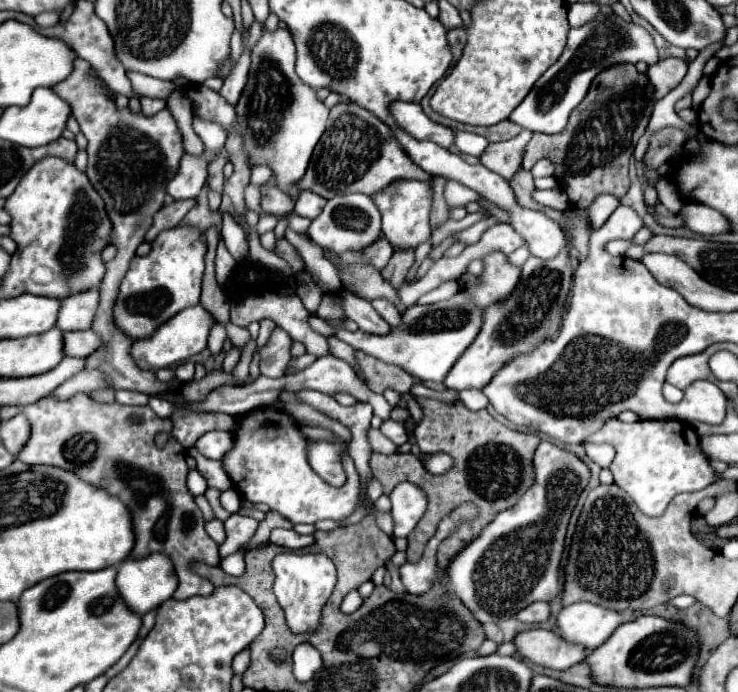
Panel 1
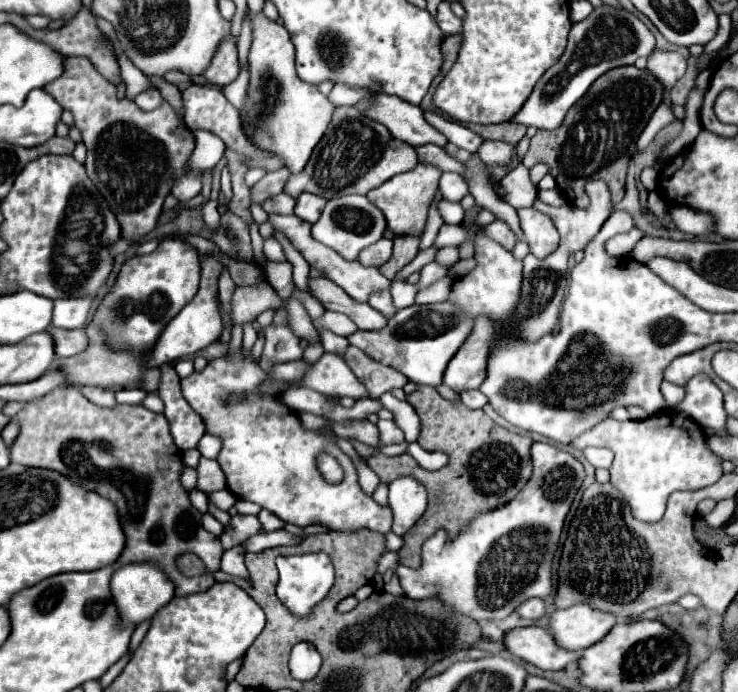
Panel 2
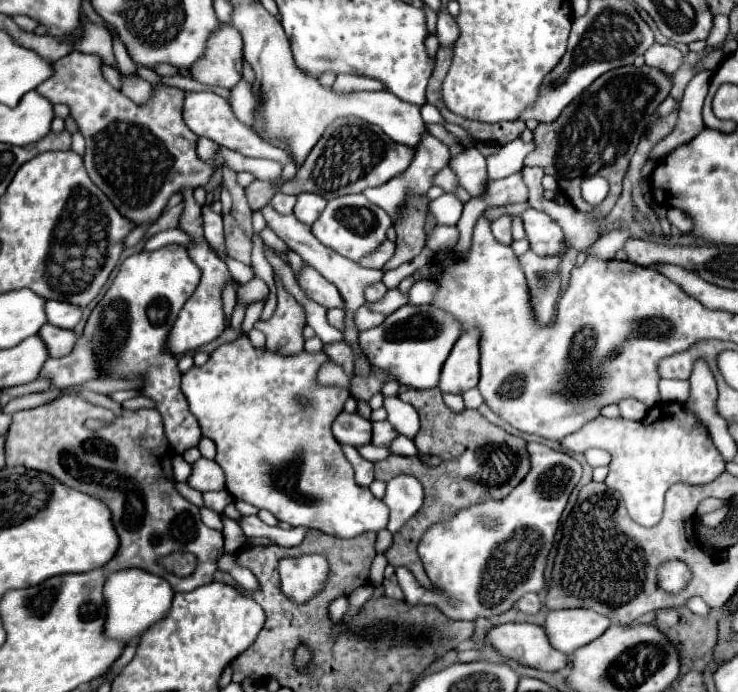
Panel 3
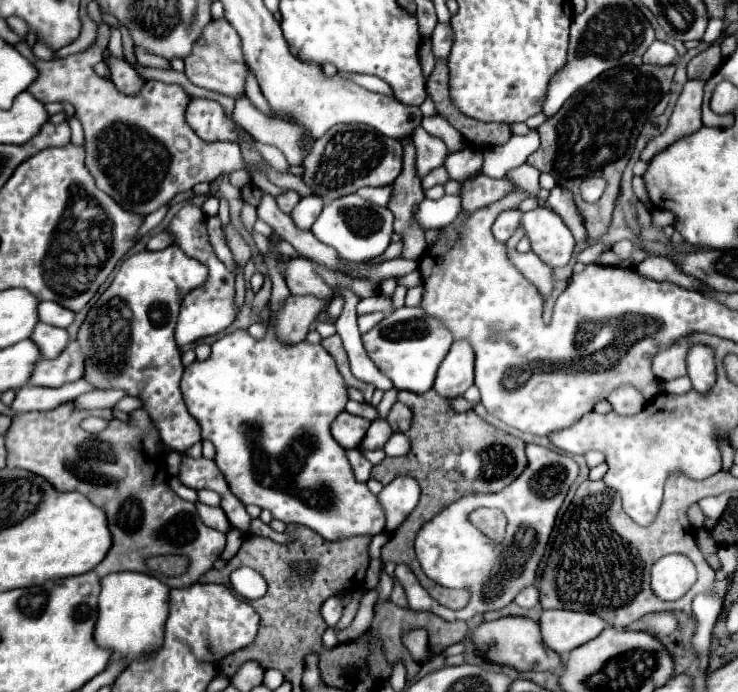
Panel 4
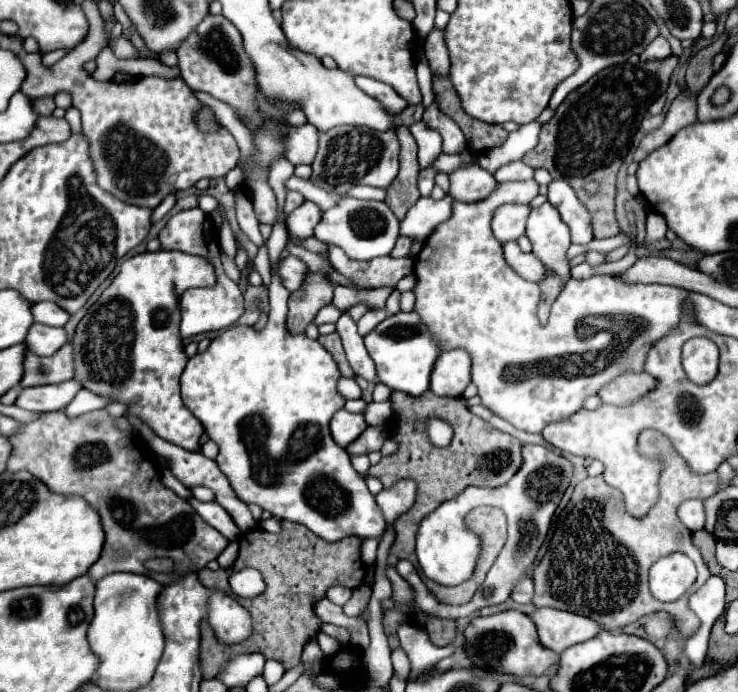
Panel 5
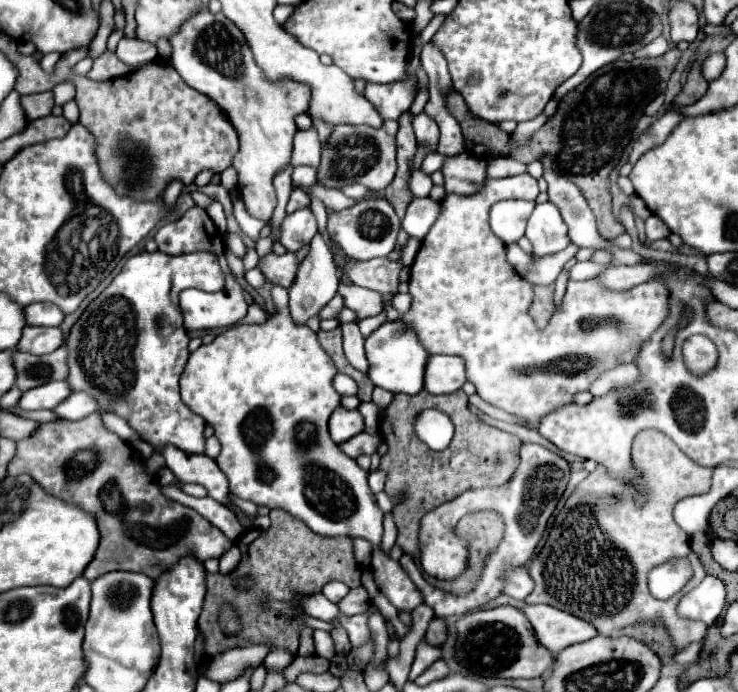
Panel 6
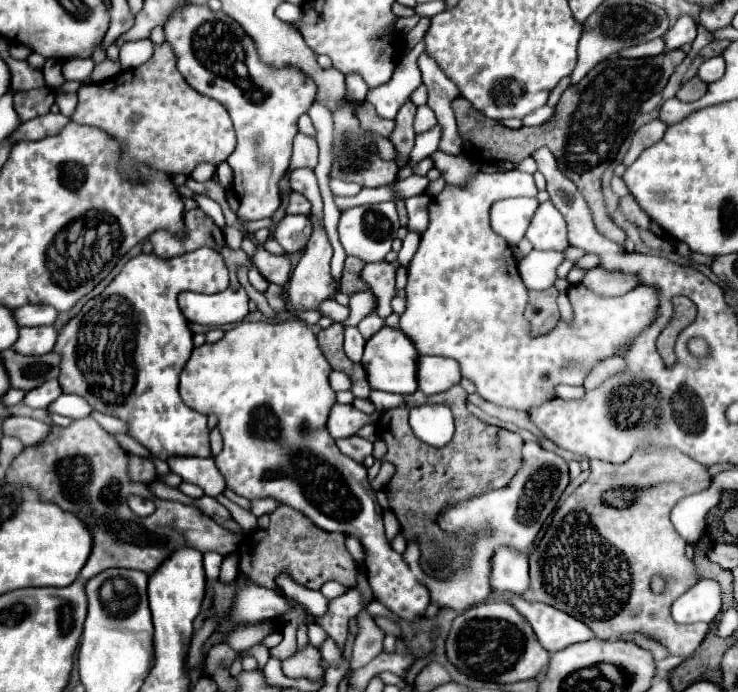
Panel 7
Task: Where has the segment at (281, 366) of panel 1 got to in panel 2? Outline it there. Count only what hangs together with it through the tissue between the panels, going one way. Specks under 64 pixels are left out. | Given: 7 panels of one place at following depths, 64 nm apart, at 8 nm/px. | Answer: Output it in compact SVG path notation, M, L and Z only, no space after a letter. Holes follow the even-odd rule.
M278 310L274 316L274 322L266 328L266 342L264 342L264 352L260 358L260 368L268 372L274 364L292 362L300 358L302 358L300 340L288 328L286 312Z

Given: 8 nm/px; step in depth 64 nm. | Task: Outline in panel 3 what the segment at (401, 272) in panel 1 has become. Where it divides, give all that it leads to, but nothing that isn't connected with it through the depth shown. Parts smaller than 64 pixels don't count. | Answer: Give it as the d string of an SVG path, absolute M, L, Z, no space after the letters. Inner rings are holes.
M426 196L416 197L416 204L412 204L412 208L408 208L408 212L404 212L404 216L400 216L400 224L394 226L396 234L398 234L396 252L384 264L384 268L382 268L384 272L398 268L404 262L410 262L425 247L424 225L426 212L428 212L428 202L430 200Z

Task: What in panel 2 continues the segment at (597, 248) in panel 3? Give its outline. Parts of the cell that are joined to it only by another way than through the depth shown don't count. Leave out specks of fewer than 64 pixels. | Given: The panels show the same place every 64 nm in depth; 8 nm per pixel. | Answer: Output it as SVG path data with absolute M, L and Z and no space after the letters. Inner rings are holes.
M634 228L628 234L618 234L608 240L605 243L605 250L610 256L622 257L624 254L628 254L634 248L634 244L638 244L638 240L642 240L642 238L644 238L644 232Z

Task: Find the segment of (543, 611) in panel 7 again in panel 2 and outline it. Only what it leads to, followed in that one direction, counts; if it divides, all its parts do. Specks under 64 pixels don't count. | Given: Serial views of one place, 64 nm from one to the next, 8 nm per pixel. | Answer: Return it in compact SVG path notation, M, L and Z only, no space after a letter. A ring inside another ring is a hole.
M576 604L576 606L570 606L566 610L556 610L550 616L550 632L556 636L556 642L562 648L568 648L568 650L576 652L576 650L584 650L584 648L590 648L592 644L600 642L612 630L612 626L616 622L618 622L618 618L608 614L608 612L590 608L588 604Z

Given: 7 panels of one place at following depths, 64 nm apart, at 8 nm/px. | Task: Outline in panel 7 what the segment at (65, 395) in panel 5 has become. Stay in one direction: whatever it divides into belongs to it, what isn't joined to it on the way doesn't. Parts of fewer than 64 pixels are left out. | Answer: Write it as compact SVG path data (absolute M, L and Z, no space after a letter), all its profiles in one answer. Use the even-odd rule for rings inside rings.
M48 380L44 382L42 386L30 390L26 396L24 396L24 404L30 406L30 408L48 408L58 396L62 394L62 386L58 380Z

